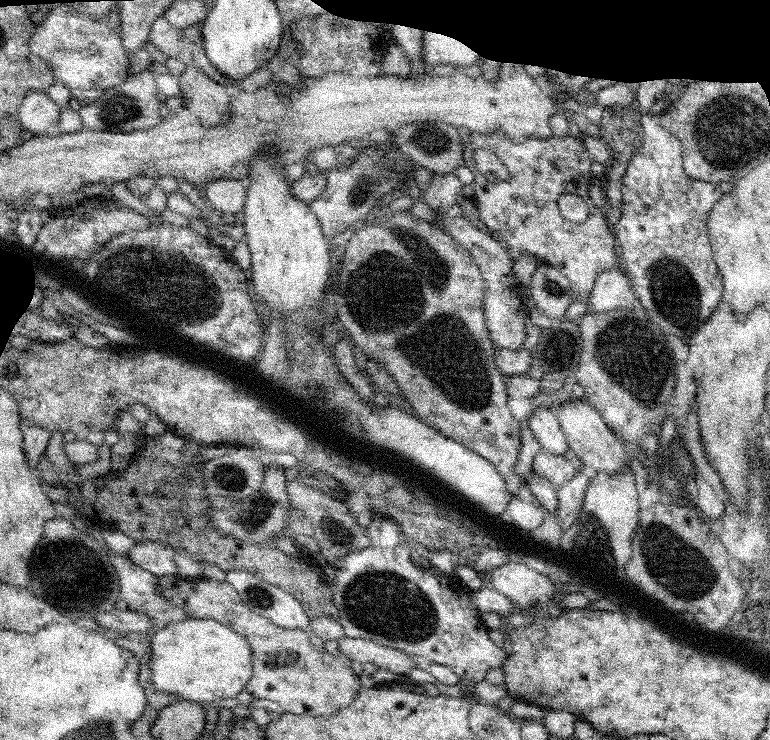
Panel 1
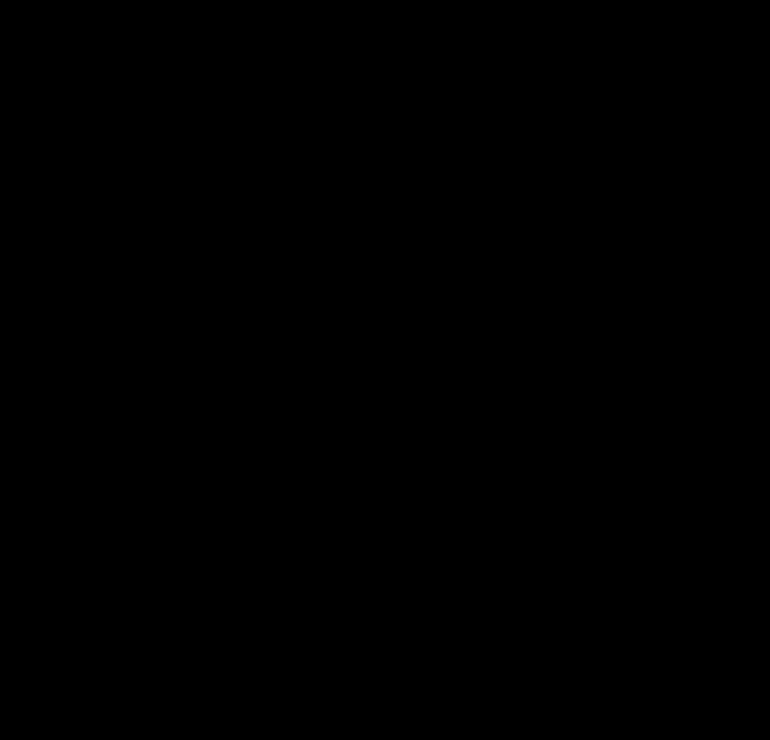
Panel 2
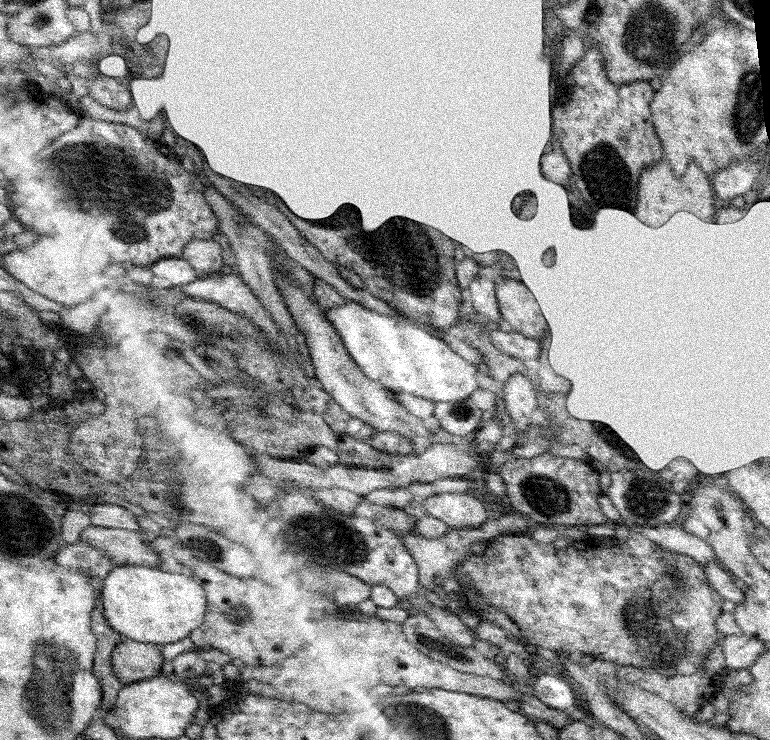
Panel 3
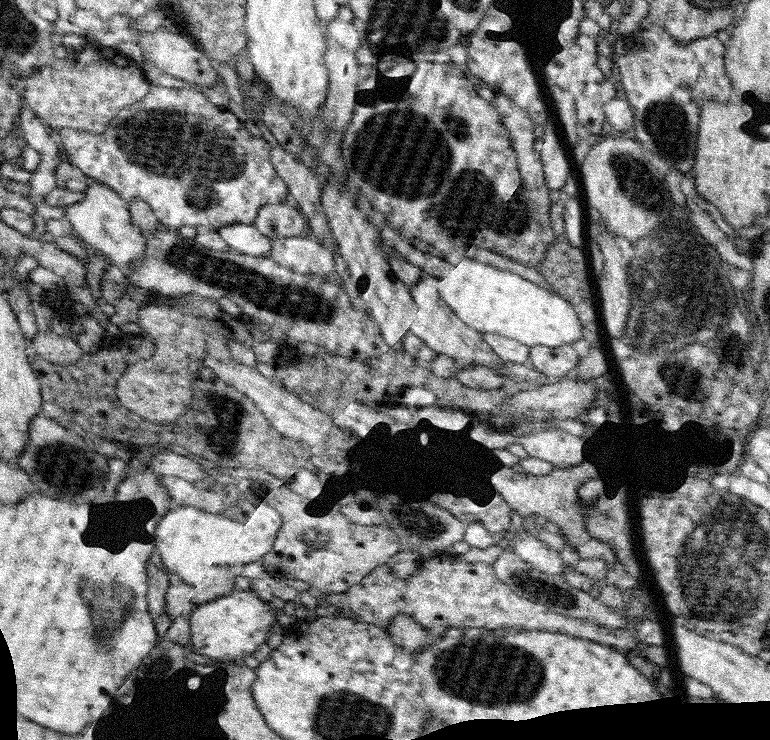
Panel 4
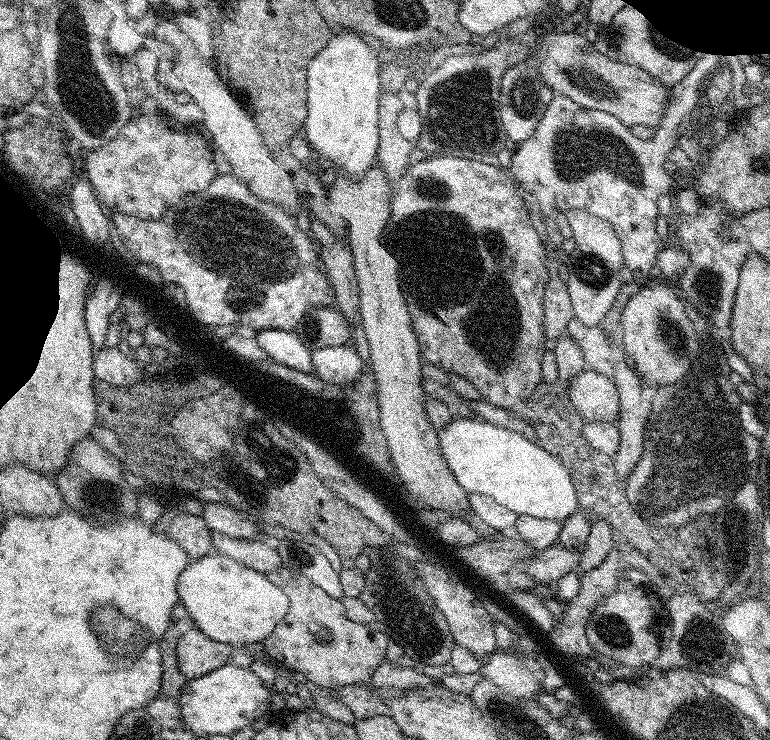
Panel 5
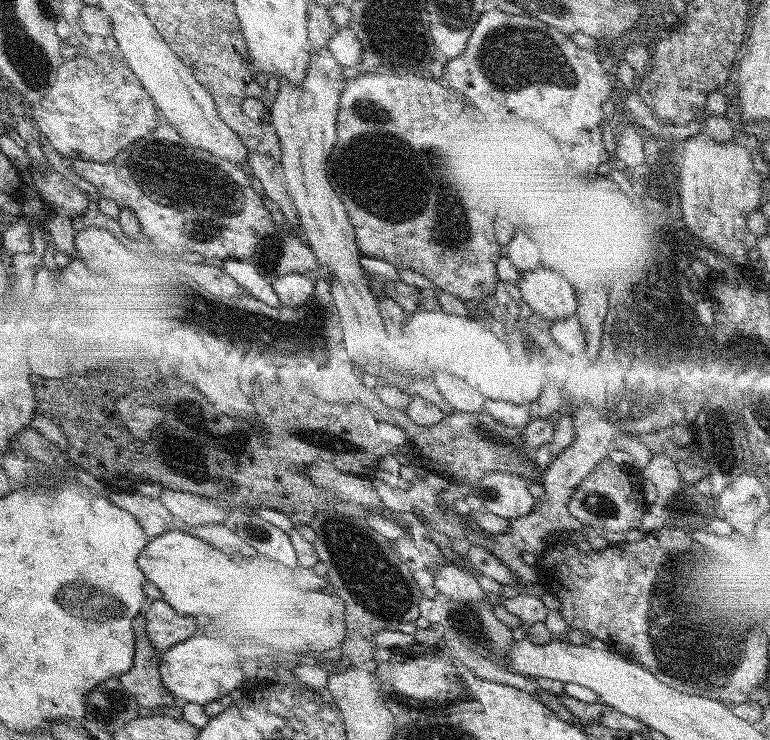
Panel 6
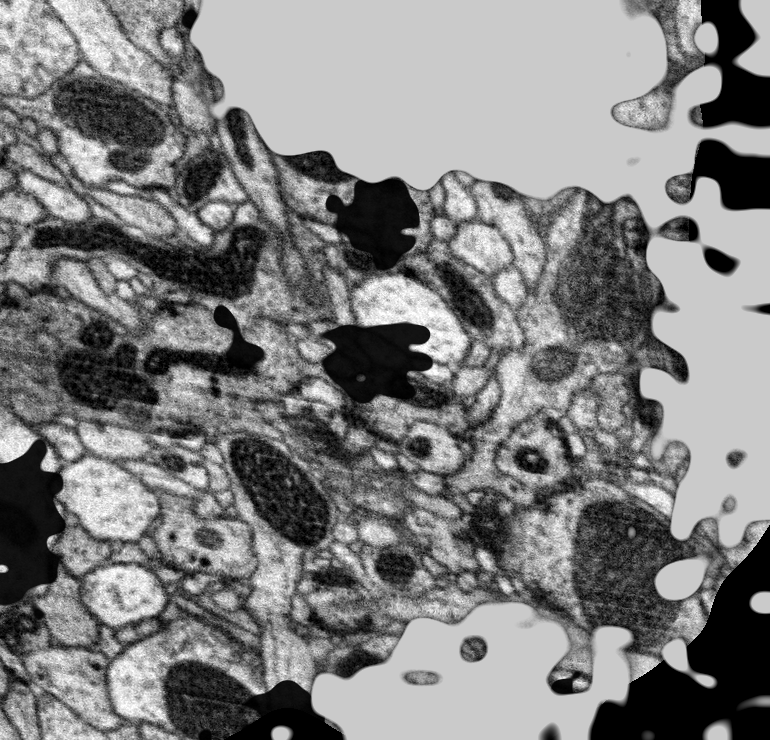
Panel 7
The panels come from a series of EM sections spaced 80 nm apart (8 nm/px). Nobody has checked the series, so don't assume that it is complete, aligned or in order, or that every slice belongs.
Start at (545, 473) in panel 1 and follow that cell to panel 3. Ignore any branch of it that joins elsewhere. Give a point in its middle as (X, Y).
(514, 344)

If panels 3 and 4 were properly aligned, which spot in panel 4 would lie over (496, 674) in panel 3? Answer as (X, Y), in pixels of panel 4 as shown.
(593, 615)

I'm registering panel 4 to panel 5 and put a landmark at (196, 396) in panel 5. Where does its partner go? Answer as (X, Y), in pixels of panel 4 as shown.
(134, 359)

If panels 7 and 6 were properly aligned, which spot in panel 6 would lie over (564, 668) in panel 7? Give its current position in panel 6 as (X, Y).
(635, 714)

